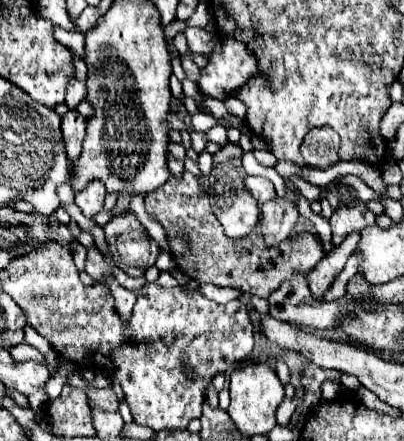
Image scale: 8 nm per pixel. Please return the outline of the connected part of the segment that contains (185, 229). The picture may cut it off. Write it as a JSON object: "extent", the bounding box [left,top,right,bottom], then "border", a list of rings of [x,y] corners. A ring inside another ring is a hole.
{"extent":[144,171,326,297],"border":[[[190,171],[180,179],[170,177],[160,189],[148,193],[144,205],[146,211],[166,229],[168,245],[178,269],[190,279],[214,283],[216,287],[234,287],[256,297],[268,297],[284,279],[288,279],[288,275],[308,275],[326,255],[320,239],[314,235],[296,237],[292,243],[284,241],[290,245],[290,251],[266,249],[256,231],[248,235],[248,239],[228,239],[210,209],[208,195],[198,187],[198,177]]]}

